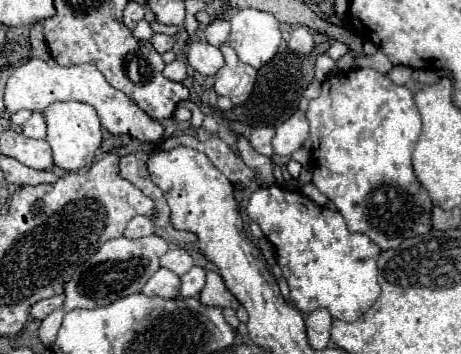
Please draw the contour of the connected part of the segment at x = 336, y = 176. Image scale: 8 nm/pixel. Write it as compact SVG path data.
M352 68L348 72L338 72L334 76L326 78L322 82L322 94L308 102L306 118L310 122L310 140L312 140L312 182L318 186L318 190L322 194L326 194L336 204L336 208L344 216L350 232L362 232L362 234L370 236L382 250L396 248L404 238L412 238L412 236L420 236L420 234L430 232L430 228L432 228L432 200L430 200L430 194L426 192L426 188L422 188L422 184L418 182L418 178L414 176L414 170L412 170L412 150L414 150L416 140L420 136L422 120L420 120L420 112L418 112L418 106L414 102L414 94L412 94L410 88L396 86L388 78L388 74L382 74L382 72L372 70L372 68Z

